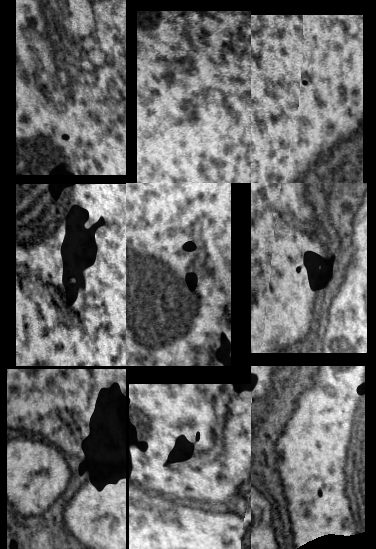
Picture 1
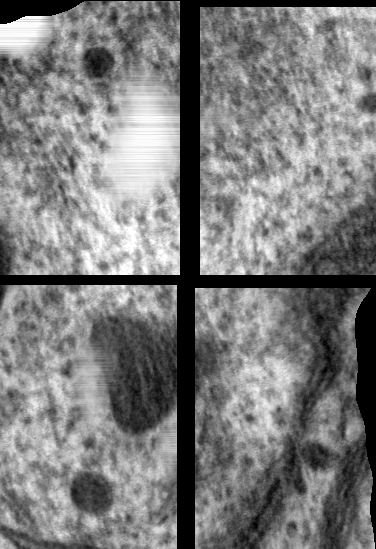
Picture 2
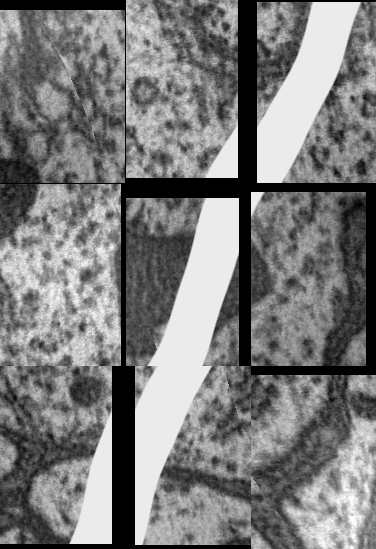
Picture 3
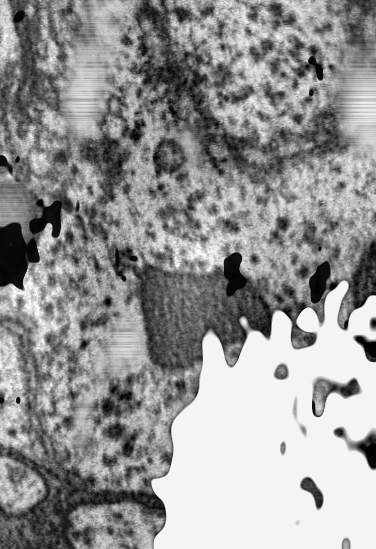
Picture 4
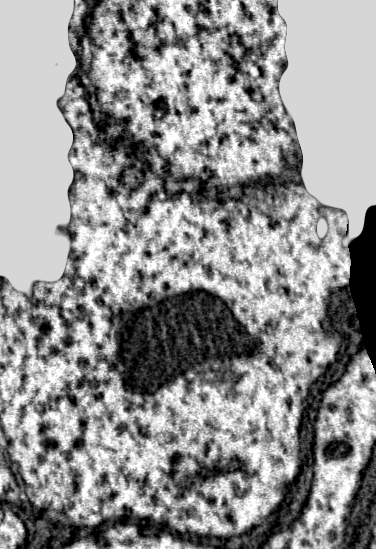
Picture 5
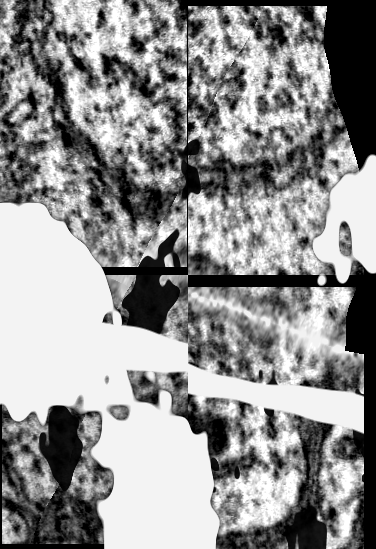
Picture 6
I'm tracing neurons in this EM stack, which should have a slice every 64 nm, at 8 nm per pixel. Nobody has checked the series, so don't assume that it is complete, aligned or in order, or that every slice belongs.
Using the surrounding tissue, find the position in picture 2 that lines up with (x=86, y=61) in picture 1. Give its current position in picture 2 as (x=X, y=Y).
(x=31, y=133)

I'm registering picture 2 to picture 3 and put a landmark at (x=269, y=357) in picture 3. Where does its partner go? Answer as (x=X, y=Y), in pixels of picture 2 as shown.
(x=248, y=430)

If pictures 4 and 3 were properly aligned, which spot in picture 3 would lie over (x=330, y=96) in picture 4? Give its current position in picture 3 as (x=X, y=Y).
(x=349, y=65)

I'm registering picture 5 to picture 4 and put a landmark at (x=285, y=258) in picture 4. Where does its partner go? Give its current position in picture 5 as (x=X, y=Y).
(x=249, y=277)

